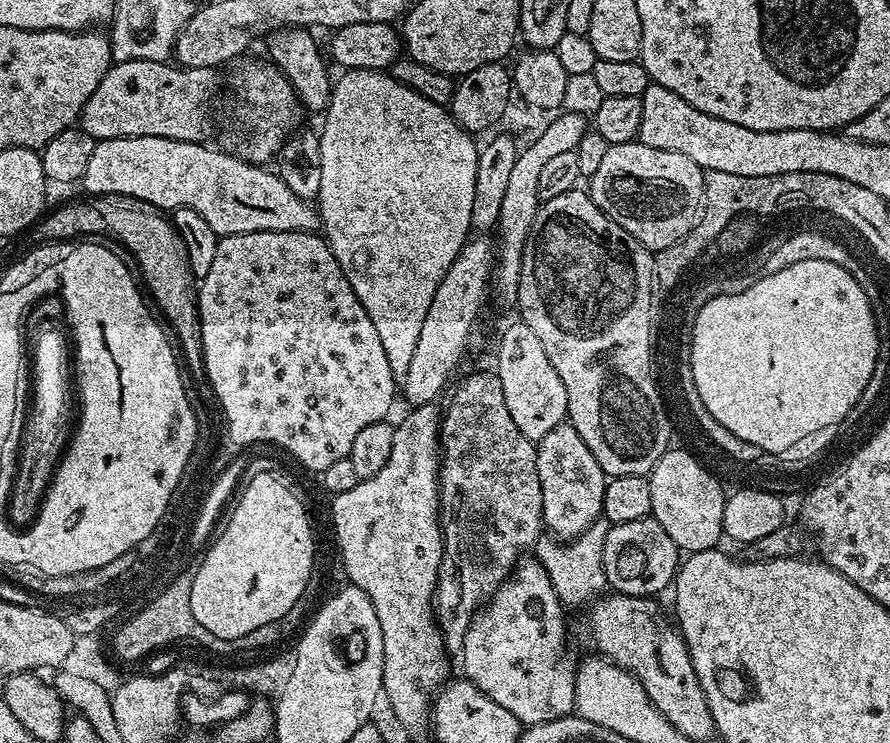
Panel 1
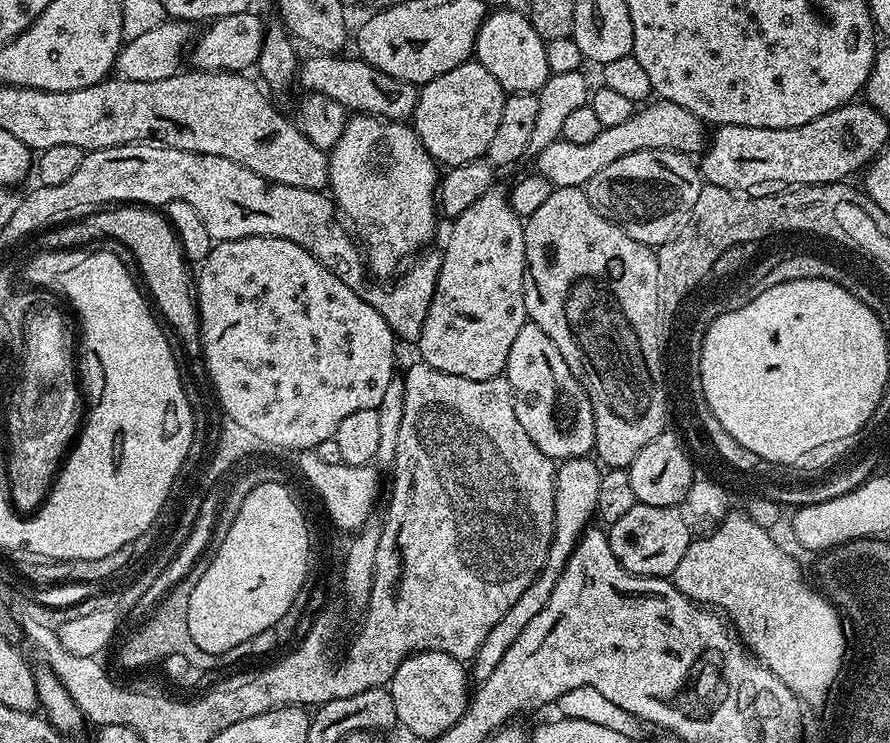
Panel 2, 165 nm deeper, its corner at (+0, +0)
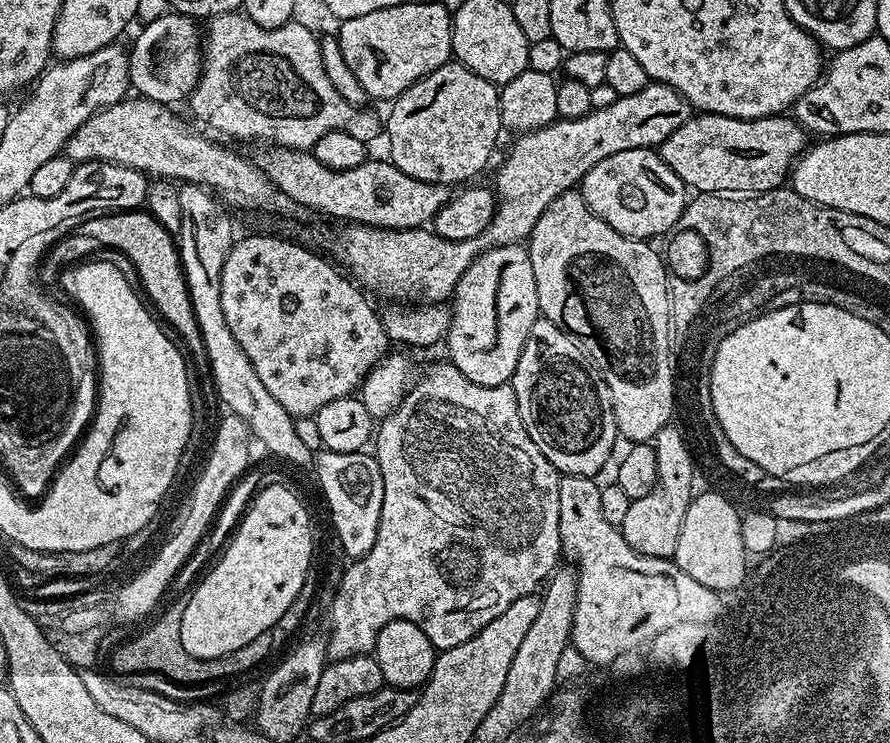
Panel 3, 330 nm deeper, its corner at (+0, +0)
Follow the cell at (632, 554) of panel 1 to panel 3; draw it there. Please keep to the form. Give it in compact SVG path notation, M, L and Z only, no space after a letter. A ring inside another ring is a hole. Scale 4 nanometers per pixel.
M660 432L655 438L654 447L658 458L656 481L650 494L642 494L642 498L633 500L620 532L638 554L667 560L676 555L678 534L682 534L682 518L686 518L686 510L692 501L692 483L697 482L698 471L692 464L692 457L684 452L684 445L676 432Z

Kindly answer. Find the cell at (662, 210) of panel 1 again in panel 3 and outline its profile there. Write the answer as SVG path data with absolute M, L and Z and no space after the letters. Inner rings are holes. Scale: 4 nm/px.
M650 148L622 150L602 158L584 175L582 181L584 200L602 222L606 222L618 234L631 240L651 241L652 236L671 233L684 213L690 196L682 178L660 157L659 151ZM685 192L685 193L684 193Z

